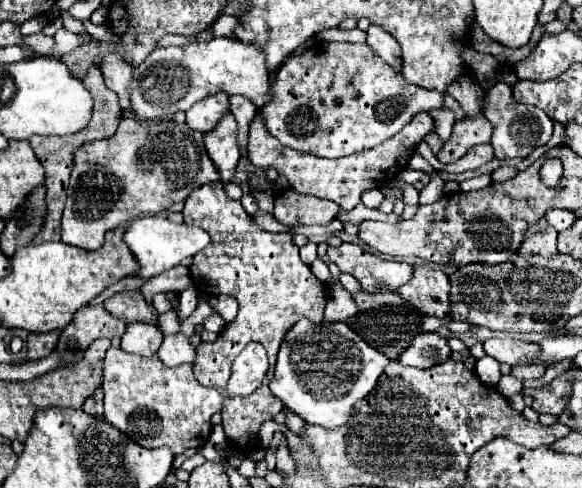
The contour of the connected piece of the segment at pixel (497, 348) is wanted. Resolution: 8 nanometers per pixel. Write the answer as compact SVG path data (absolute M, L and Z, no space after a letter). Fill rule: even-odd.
M489 338L483 342L485 354L493 356L495 360L501 360L509 366L515 366L517 360L523 354L535 354L535 344L533 342L523 342L523 340L515 340L515 338Z

